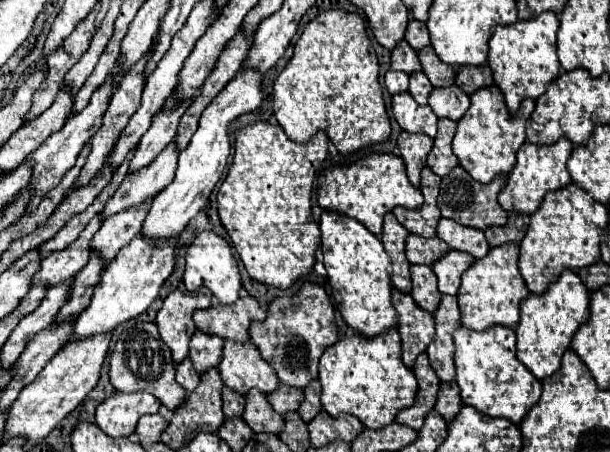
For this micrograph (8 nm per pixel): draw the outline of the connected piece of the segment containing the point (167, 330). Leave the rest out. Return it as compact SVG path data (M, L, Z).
M173 289L165 299L163 307L157 313L157 327L161 339L173 353L173 361L181 363L181 359L189 353L189 335L197 329L193 323L193 311L205 309L211 305L209 291L203 293L187 293L183 289Z

